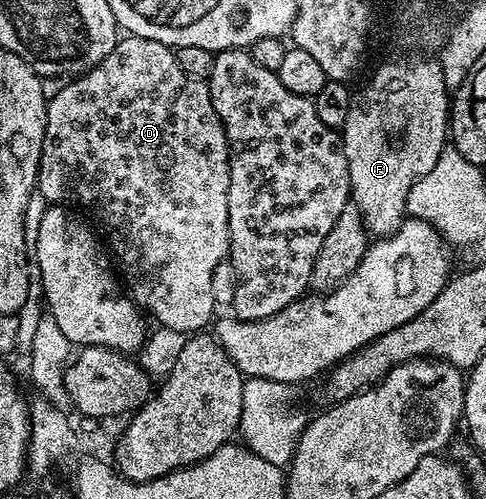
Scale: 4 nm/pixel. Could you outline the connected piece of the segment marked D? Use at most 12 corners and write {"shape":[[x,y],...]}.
{"shape":[[125,35],[51,93],[39,195],[75,196],[159,327],[207,329],[228,139]]}

